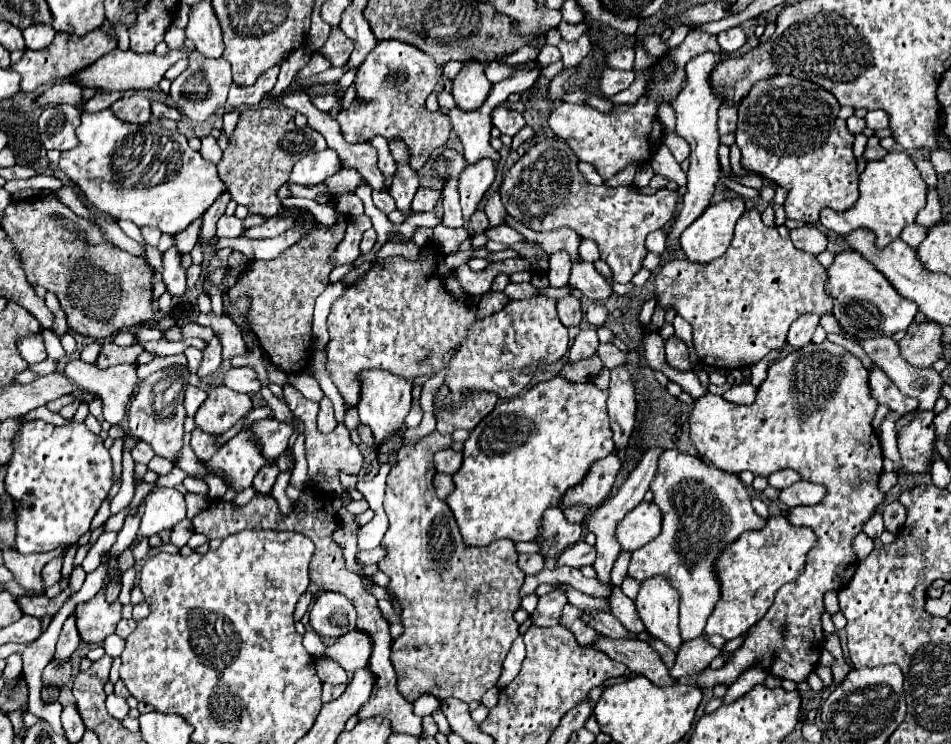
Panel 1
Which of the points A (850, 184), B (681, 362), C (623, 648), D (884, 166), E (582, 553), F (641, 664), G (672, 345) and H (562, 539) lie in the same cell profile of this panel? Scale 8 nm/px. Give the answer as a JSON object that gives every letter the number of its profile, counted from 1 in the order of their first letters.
{"A":1,"B":2,"C":3,"D":4,"E":5,"F":3,"G":2,"H":6}

